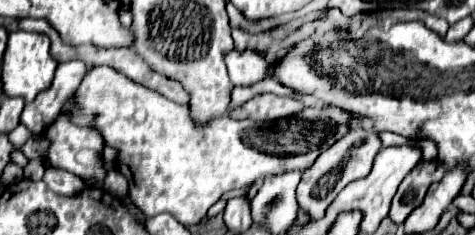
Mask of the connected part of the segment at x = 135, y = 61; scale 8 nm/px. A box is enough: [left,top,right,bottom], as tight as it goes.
[20,18,190,104]

